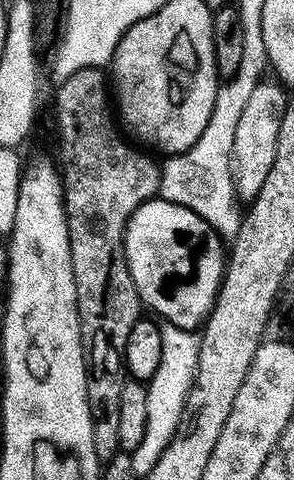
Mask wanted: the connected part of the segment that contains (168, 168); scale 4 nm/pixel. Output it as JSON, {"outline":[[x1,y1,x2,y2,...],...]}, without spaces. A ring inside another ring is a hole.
{"outline":[[222,144,212,145,210,152,201,148,189,154,171,155,167,159,170,161,161,165,160,196,163,200,171,200,174,204,182,204,197,212,211,226,226,224,234,212,234,200,236,201,234,177,228,174,228,148]]}

